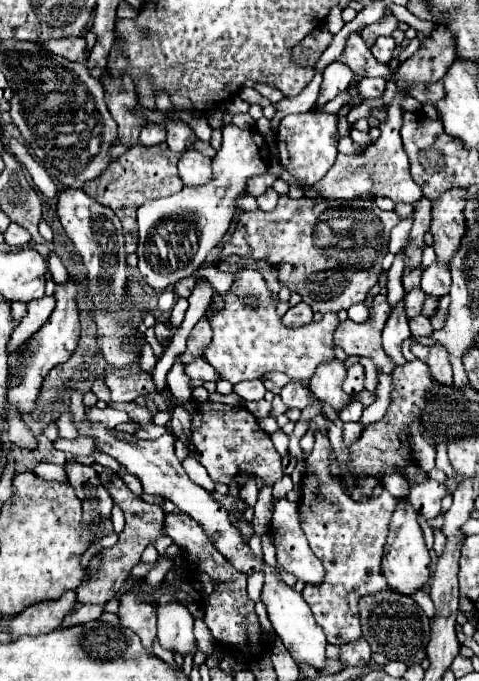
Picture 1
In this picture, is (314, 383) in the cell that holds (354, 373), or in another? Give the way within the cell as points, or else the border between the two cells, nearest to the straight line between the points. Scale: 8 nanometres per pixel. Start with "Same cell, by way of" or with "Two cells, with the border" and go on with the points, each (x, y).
Two cells, with the border (347, 367), (347, 375), (342, 387), (343, 390), (353, 398)

